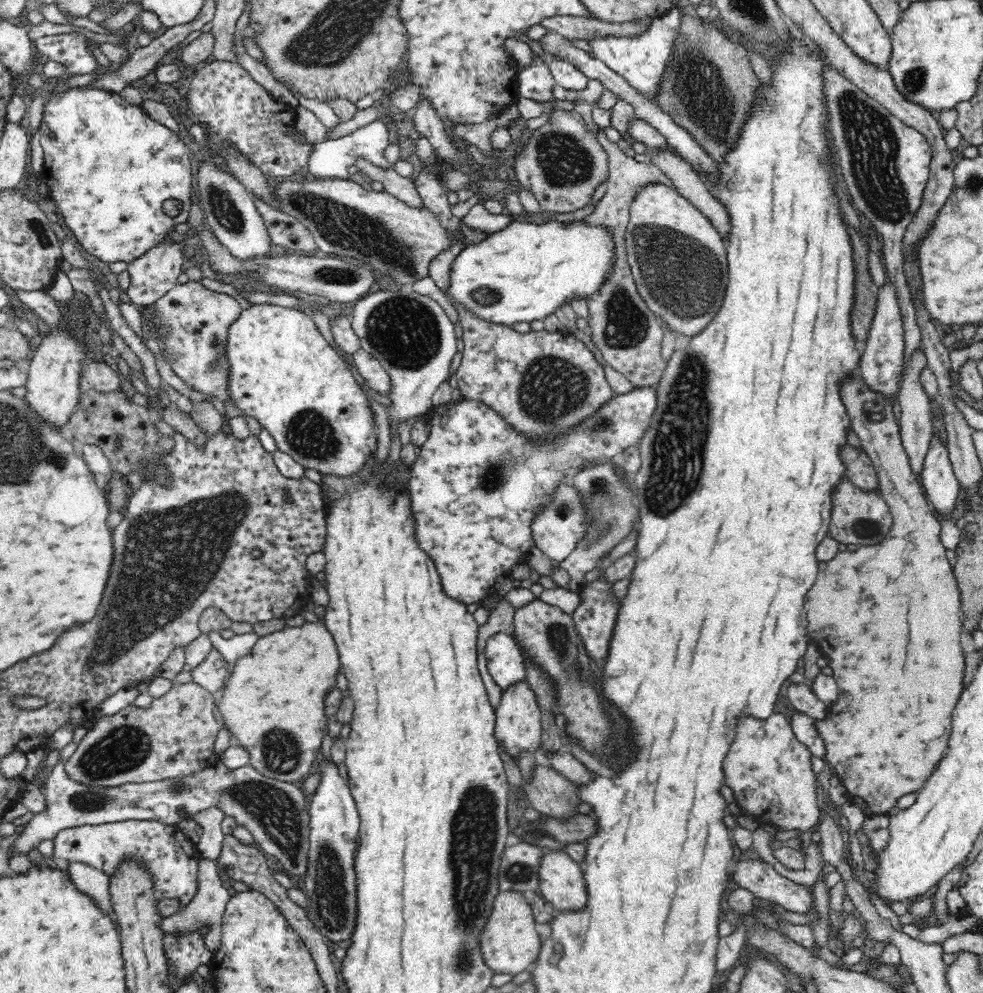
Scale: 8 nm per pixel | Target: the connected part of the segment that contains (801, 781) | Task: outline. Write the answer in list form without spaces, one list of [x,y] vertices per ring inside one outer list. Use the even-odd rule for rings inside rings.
[[[773,712],[761,719],[752,715],[740,715],[736,720],[736,738],[724,760],[724,786],[730,788],[741,817],[748,817],[758,824],[772,824],[778,830],[808,831],[819,823],[820,809],[816,794],[816,777],[811,769],[812,754],[797,741],[791,721],[780,712]]]

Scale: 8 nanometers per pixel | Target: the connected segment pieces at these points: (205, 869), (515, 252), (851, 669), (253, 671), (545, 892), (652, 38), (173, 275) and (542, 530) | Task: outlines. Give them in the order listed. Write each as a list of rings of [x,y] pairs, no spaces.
[[[199,859],[197,866],[197,891],[196,894],[173,916],[168,916],[162,922],[164,932],[171,934],[173,938],[182,940],[182,936],[190,936],[198,930],[208,928],[208,933],[204,937],[205,945],[210,952],[216,952],[220,948],[222,938],[222,922],[230,891],[222,885],[223,878],[219,874],[219,868],[209,860]]]
[[[586,220],[544,222],[512,222],[498,232],[486,234],[477,243],[468,245],[456,258],[450,278],[450,302],[460,302],[489,322],[506,326],[516,322],[544,321],[574,300],[588,300],[612,278],[616,268],[616,241],[612,227],[590,224]]]
[[[860,373],[843,385],[843,401],[847,405],[848,415],[850,415],[852,427],[858,435],[858,439],[860,439],[861,448],[871,458],[871,462],[879,474],[880,495],[889,506],[893,524],[882,542],[878,543],[877,546],[872,546],[872,550],[878,548],[876,554],[860,554],[860,547],[858,547],[856,552],[840,551],[836,558],[832,558],[828,562],[819,561],[819,574],[814,586],[808,591],[807,602],[804,606],[807,612],[807,627],[811,642],[817,647],[821,656],[828,660],[827,666],[830,666],[830,670],[832,670],[832,677],[837,682],[839,694],[836,702],[830,706],[830,714],[826,716],[826,720],[816,720],[813,725],[824,743],[825,757],[831,771],[835,776],[841,778],[850,802],[857,804],[866,818],[874,815],[889,817],[890,811],[895,808],[898,800],[904,794],[919,792],[924,788],[925,783],[935,771],[936,764],[945,756],[947,742],[952,732],[952,714],[954,714],[956,704],[959,703],[963,691],[962,688],[964,688],[962,680],[964,680],[966,658],[964,658],[964,650],[962,650],[960,643],[960,634],[964,632],[961,608],[963,600],[961,599],[961,590],[957,587],[957,579],[953,574],[954,570],[946,557],[947,549],[940,541],[942,520],[938,518],[936,512],[930,510],[926,496],[922,492],[922,486],[916,477],[917,474],[911,469],[908,455],[901,443],[899,424],[892,412],[891,404],[885,402],[880,395],[869,391],[861,381]]]
[[[319,620],[318,622],[306,621],[302,626],[298,627],[288,627],[286,625],[280,631],[259,637],[258,642],[254,645],[252,654],[246,656],[246,658],[240,658],[236,662],[234,672],[228,676],[227,683],[224,684],[224,689],[217,697],[217,713],[223,722],[223,726],[230,732],[233,742],[244,746],[246,750],[250,751],[250,764],[258,769],[258,772],[263,776],[272,778],[273,780],[280,780],[281,782],[293,783],[305,781],[308,774],[312,772],[314,762],[320,756],[324,736],[327,736],[329,720],[328,716],[326,716],[326,696],[332,692],[332,688],[337,688],[336,680],[338,680],[338,674],[342,672],[342,665],[340,664],[339,658],[338,647],[336,646],[332,633],[328,630],[327,624],[323,620]]]
[[[550,851],[540,868],[539,891],[544,900],[560,913],[582,913],[590,902],[584,872],[572,857]]]
[[[674,7],[660,16],[654,16],[649,27],[637,35],[594,33],[591,37],[585,38],[586,44],[590,46],[590,52],[594,58],[601,60],[610,70],[623,76],[634,90],[640,94],[655,93],[666,61],[672,52],[681,15],[681,11]]]
[[[180,238],[176,242],[162,241],[155,247],[149,248],[143,255],[133,258],[127,266],[130,282],[125,297],[141,308],[154,304],[160,297],[164,297],[175,287],[176,278],[182,274],[184,250],[186,250],[186,238]]]
[[[562,486],[548,512],[542,512],[532,524],[536,547],[559,563],[573,551],[583,532],[583,506],[570,486]]]

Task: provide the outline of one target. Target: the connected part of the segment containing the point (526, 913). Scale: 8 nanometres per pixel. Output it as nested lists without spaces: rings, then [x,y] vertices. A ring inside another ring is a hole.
[[[500,891],[494,900],[494,912],[486,930],[480,934],[480,943],[484,950],[484,959],[488,967],[496,973],[520,974],[535,964],[540,956],[542,942],[534,927],[535,917],[531,908],[520,891]]]

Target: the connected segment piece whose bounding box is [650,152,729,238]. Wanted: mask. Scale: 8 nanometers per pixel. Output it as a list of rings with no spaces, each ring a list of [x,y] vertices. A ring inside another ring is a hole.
[[[654,152],[650,162],[658,165],[674,181],[678,193],[699,208],[725,238],[729,231],[728,213],[712,196],[704,180],[691,169],[691,165],[669,152]]]

